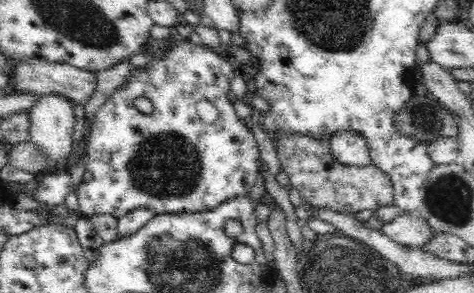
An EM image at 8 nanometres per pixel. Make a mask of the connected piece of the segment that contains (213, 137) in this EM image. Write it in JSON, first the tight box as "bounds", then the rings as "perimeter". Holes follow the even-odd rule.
{"bounds":[75,39,260,220],"perimeter":[[[182,39],[179,44],[166,45],[158,54],[157,59],[151,59],[148,65],[142,67],[142,69],[131,71],[127,77],[128,83],[117,87],[114,93],[104,101],[100,109],[95,113],[96,116],[93,119],[89,142],[86,146],[87,161],[85,163],[83,179],[75,188],[75,195],[77,196],[80,207],[80,217],[90,218],[94,215],[106,214],[116,220],[126,215],[126,213],[130,213],[132,209],[138,209],[138,207],[154,209],[157,215],[205,213],[217,209],[224,201],[230,201],[230,199],[236,199],[236,197],[248,196],[250,189],[260,180],[260,170],[258,169],[260,152],[257,149],[258,145],[254,134],[246,127],[244,122],[236,117],[233,104],[228,100],[227,93],[230,90],[230,83],[234,77],[236,75],[234,75],[234,69],[229,61],[226,61],[216,51],[212,52],[208,47],[196,45],[187,39]],[[139,97],[146,97],[151,101],[153,106],[152,113],[144,114],[137,109],[134,101]],[[200,101],[208,101],[208,103],[212,103],[216,107],[218,117],[216,117],[213,123],[205,123],[200,118],[200,115],[198,115],[198,112],[196,112],[196,105]]]}

